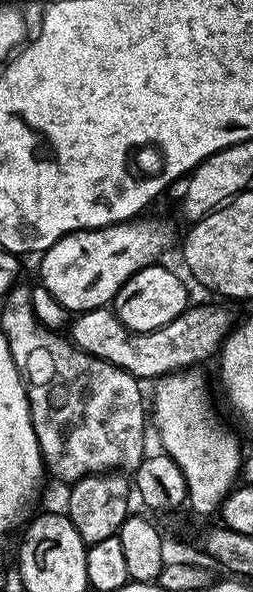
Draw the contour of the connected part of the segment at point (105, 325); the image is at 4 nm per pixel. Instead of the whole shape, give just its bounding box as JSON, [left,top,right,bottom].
[69,305,232,381]

